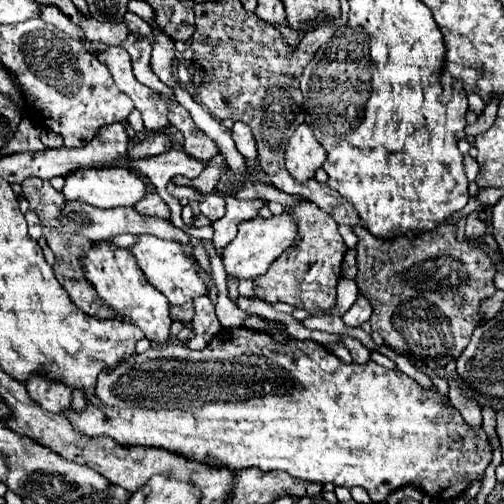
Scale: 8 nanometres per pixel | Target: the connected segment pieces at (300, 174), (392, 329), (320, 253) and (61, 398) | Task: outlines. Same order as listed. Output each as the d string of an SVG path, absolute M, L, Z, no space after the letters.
M300 124L290 138L286 148L286 170L298 182L314 178L316 170L322 168L326 160L324 148L314 138L314 132L308 124Z
M444 224L434 232L420 234L414 246L406 246L406 250L400 252L394 250L392 244L394 240L380 240L364 228L354 228L354 232L360 238L356 246L358 252L356 284L360 294L366 296L374 306L374 312L370 316L372 330L384 338L386 346L398 350L404 356L422 360L430 370L440 370L446 366L450 358L460 356L462 350L468 346L474 328L478 326L480 302L496 292L492 282L496 274L496 266L488 258L488 254L480 248L466 244L464 240L458 242L456 226L450 224Z
M302 202L288 212L292 212L298 222L298 236L292 248L288 248L264 276L258 276L254 280L254 294L266 304L288 302L312 314L328 312L336 304L336 284L340 280L340 266L348 248L338 234L338 224L334 218L314 202Z
M32 376L26 382L26 390L36 404L40 404L44 410L48 410L52 414L64 414L70 408L72 390L64 384L56 384L46 378Z

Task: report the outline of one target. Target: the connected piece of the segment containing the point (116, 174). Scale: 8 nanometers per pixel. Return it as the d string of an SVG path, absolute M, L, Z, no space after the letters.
M90 168L78 170L66 176L64 184L64 198L66 200L80 200L92 204L96 208L116 208L116 206L136 206L140 198L148 194L146 182L130 168Z

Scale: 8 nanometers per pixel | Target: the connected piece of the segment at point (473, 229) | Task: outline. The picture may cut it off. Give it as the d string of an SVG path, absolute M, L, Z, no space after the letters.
M478 211L468 214L468 218L466 218L466 238L480 240L484 232L488 232L488 226L486 226L486 222L480 220Z

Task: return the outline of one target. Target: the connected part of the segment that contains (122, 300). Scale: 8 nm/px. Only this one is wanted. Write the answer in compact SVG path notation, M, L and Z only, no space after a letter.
M104 240L104 244L92 244L90 252L84 256L82 266L86 270L88 280L96 288L98 296L114 308L114 312L120 316L120 320L130 322L138 326L150 342L164 344L170 334L170 312L168 312L168 300L162 292L152 288L144 274L140 272L140 266L136 264L136 258L128 252L128 248L120 248L112 244L110 240Z

